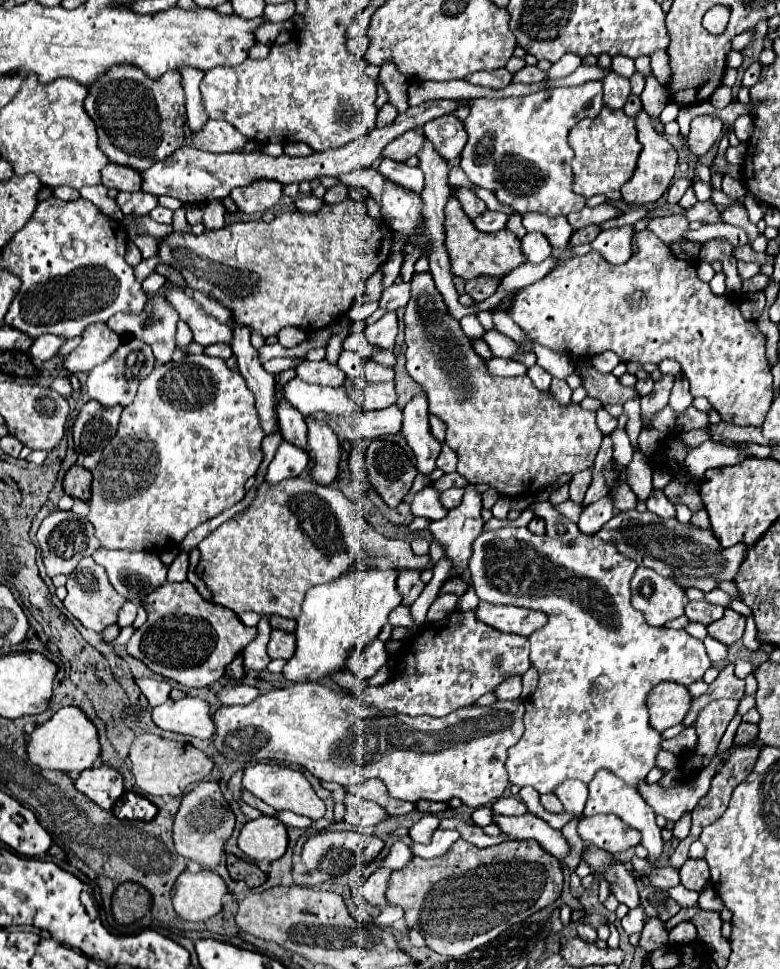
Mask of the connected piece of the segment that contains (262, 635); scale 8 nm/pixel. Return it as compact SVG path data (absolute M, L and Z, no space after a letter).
M261 617L259 625L257 625L257 635L255 639L243 649L243 655L245 655L245 667L253 669L253 671L261 671L267 667L267 663L271 661L265 647L267 647L267 641L269 641L269 633L271 633L271 627L269 627L269 619L267 617Z

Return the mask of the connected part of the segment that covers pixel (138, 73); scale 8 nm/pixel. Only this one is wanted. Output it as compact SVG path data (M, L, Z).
M111 67L105 75L101 75L101 79L97 79L97 83L93 83L93 87L87 87L85 111L97 127L99 147L107 159L117 165L133 167L135 171L145 171L153 163L167 159L185 143L185 95L179 71L169 71L169 75L163 75L161 79L149 79L149 75L145 75L139 67Z

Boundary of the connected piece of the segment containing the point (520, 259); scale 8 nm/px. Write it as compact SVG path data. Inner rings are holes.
M451 197L445 207L445 235L447 235L445 245L451 255L451 271L453 275L465 281L477 279L483 275L489 275L501 281L507 273L511 273L515 267L527 261L525 255L521 255L521 241L517 235L513 235L511 231L497 231L493 235L477 231L471 219L463 213L461 203L455 197Z

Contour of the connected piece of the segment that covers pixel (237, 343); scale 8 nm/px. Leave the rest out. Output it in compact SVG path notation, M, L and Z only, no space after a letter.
M233 321L231 331L233 331L231 349L233 349L233 355L237 357L237 369L245 377L247 387L255 393L261 427L269 435L269 433L279 429L275 401L273 401L275 377L263 369L263 365L261 365L261 361L257 357L257 349L249 341L251 329L245 327L245 325L239 325L237 321Z

